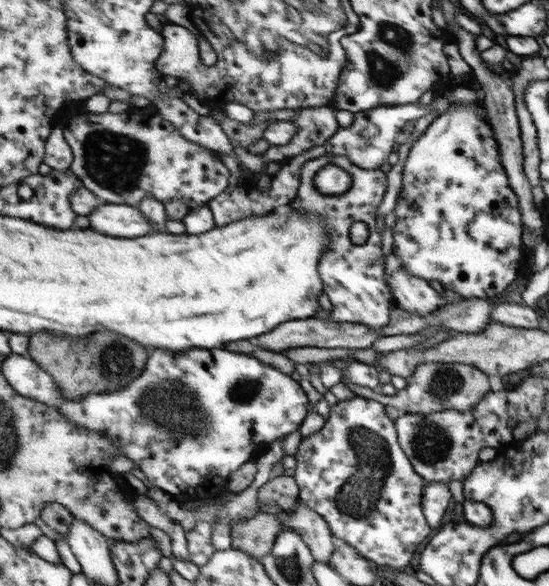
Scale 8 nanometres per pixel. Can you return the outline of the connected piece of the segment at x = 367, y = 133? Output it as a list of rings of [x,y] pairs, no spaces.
[[[457,86],[454,89],[454,94],[444,98],[433,99],[430,104],[420,106],[420,104],[402,104],[393,106],[382,106],[374,109],[369,109],[365,112],[358,112],[354,115],[352,123],[347,127],[339,127],[338,131],[331,137],[328,143],[326,154],[334,154],[334,156],[345,156],[350,158],[358,167],[362,169],[379,170],[384,163],[387,163],[392,155],[392,147],[396,144],[398,135],[402,133],[402,129],[416,119],[438,111],[437,117],[456,102],[457,104],[471,104],[472,102],[480,102],[484,106],[484,98],[478,98],[478,91],[474,91],[472,87]]]

